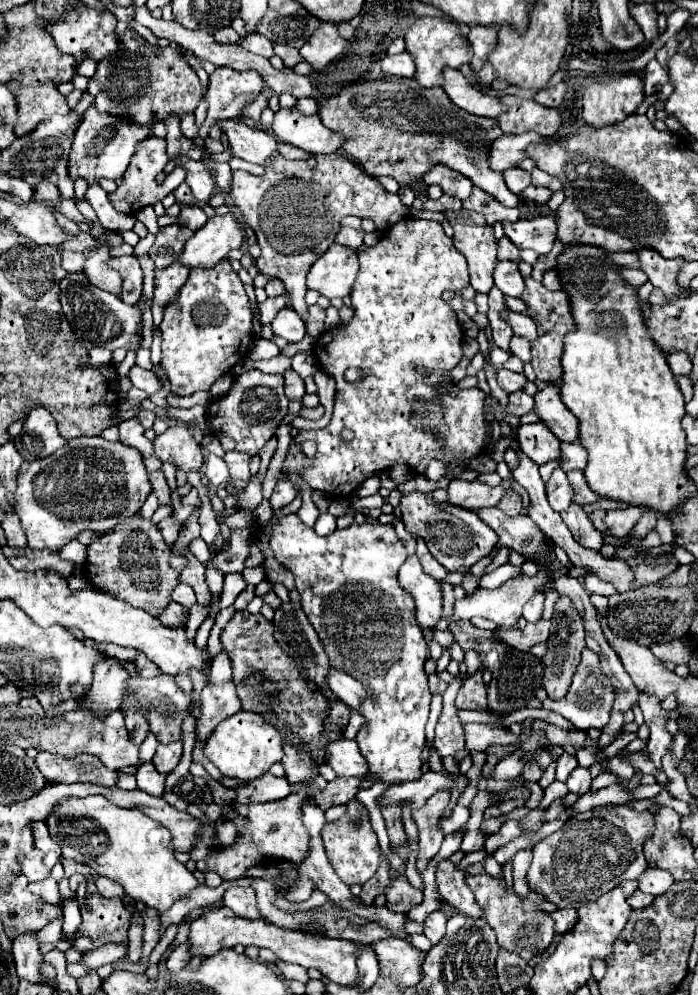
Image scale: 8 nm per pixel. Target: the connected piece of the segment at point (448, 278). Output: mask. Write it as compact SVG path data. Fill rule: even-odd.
M404 218L400 220L400 224L394 224L376 246L360 246L358 248L358 258L360 258L360 272L356 278L356 284L350 292L352 298L352 306L354 306L354 316L346 326L340 326L336 330L324 332L322 340L316 346L316 358L320 362L320 368L330 374L336 380L336 404L334 404L334 414L332 420L326 428L318 428L318 430L310 430L308 432L308 440L314 440L318 450L314 456L314 462L284 462L284 472L294 472L300 474L314 490L322 490L328 494L336 494L342 490L342 496L352 494L366 478L370 478L374 472L382 470L382 468L392 468L396 464L406 464L408 468L412 468L416 474L424 474L426 466L430 460L468 460L478 456L480 452L484 452L486 448L486 422L484 422L484 392L480 388L468 388L468 390L460 390L458 386L454 386L452 378L450 378L450 370L460 362L462 358L462 328L458 324L456 312L454 308L442 298L444 290L464 290L468 286L468 268L466 268L466 260L464 256L454 248L452 238L448 238L442 230L442 226L438 222L432 220L420 220L420 218ZM350 368L362 368L366 370L366 378L360 384L348 384L344 380L344 372ZM342 430L352 430L354 438L350 442L342 440L340 432Z

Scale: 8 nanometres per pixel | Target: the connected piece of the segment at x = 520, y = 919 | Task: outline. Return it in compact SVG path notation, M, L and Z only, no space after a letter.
M490 874L466 876L466 884L474 892L476 902L484 910L484 918L492 926L492 930L496 932L498 944L502 948L524 956L524 960L530 960L538 952L548 948L548 944L554 938L554 922L552 922L550 914L538 910L538 904L542 900L542 896L538 892L532 892L528 898L520 900L512 890L506 890L506 882L504 880L492 878Z

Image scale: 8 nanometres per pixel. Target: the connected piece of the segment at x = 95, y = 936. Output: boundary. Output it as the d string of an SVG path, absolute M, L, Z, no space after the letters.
M88 882L88 898L80 906L82 926L78 934L92 938L94 946L108 942L128 942L130 912L120 898L102 896L92 882Z

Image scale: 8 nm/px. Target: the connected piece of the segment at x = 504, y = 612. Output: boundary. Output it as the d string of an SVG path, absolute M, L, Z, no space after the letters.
M542 566L534 578L528 578L528 576L522 574L520 578L514 578L514 580L504 582L504 584L502 584L500 588L496 588L496 590L478 588L478 590L474 590L472 594L466 594L462 600L456 600L456 602L454 602L454 608L452 608L452 614L450 614L450 616L442 616L442 618L436 622L434 630L446 630L452 622L470 620L470 618L474 618L474 616L492 620L492 622L496 622L500 628L512 628L512 626L516 626L516 620L518 620L520 614L522 614L522 606L532 598L532 594L534 594L536 590L542 590L542 588L544 588L544 584L550 580L550 574L552 574L552 570L546 568L546 566Z

